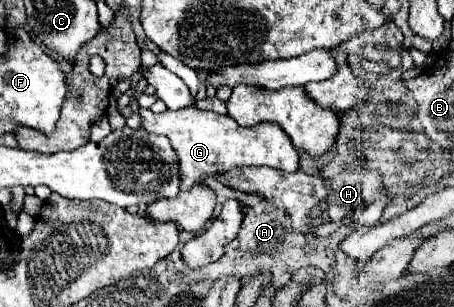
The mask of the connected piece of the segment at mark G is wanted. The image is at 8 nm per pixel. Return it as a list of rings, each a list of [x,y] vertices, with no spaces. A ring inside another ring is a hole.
[[[189,106],[185,110],[165,110],[161,114],[141,108],[139,114],[141,128],[147,134],[167,136],[171,140],[173,150],[179,158],[183,190],[201,182],[207,174],[225,172],[235,166],[273,166],[281,168],[287,174],[299,170],[299,154],[293,148],[291,138],[285,134],[285,130],[281,130],[281,126],[275,126],[275,122],[259,122],[255,126],[245,128],[229,116],[199,110],[197,106]]]

